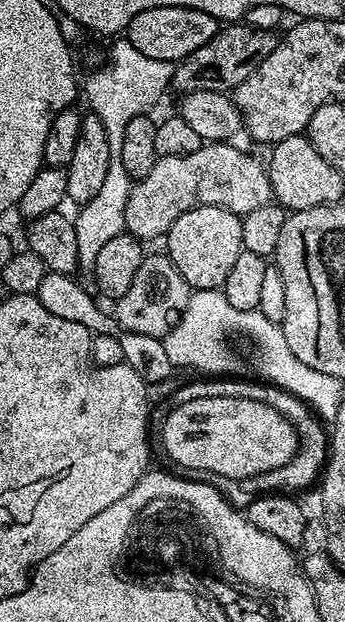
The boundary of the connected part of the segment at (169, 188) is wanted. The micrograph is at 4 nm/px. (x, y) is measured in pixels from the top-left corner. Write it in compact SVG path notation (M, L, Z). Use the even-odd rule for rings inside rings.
M205 143L200 149L193 151L193 155L160 157L153 163L149 175L138 178L132 184L129 203L125 203L125 230L140 241L150 243L154 237L162 238L166 235L173 223L177 223L177 219L190 209L208 205L242 215L257 207L272 204L272 201L271 180L262 160L250 157L245 150L238 149L235 143Z

